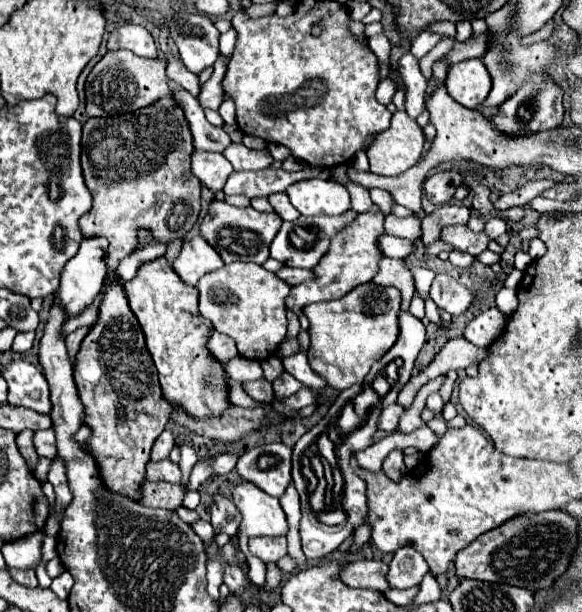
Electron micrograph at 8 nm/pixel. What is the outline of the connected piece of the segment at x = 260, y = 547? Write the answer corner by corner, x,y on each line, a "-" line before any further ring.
282,536
254,538
248,542
248,550
252,556
258,556
264,564
270,564
270,562
276,562
282,556
286,556
286,538
282,538

